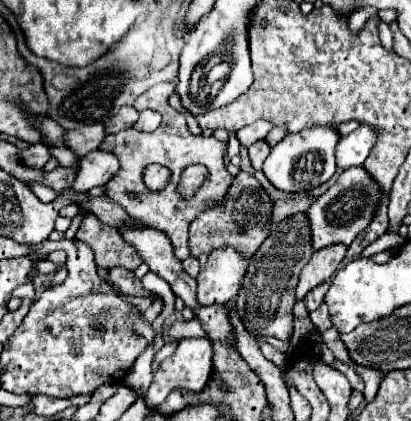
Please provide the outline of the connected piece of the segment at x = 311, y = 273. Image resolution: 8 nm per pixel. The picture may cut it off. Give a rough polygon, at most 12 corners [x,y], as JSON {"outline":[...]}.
{"outline":[[346,246],[314,252],[300,272],[296,300],[336,274]]}

